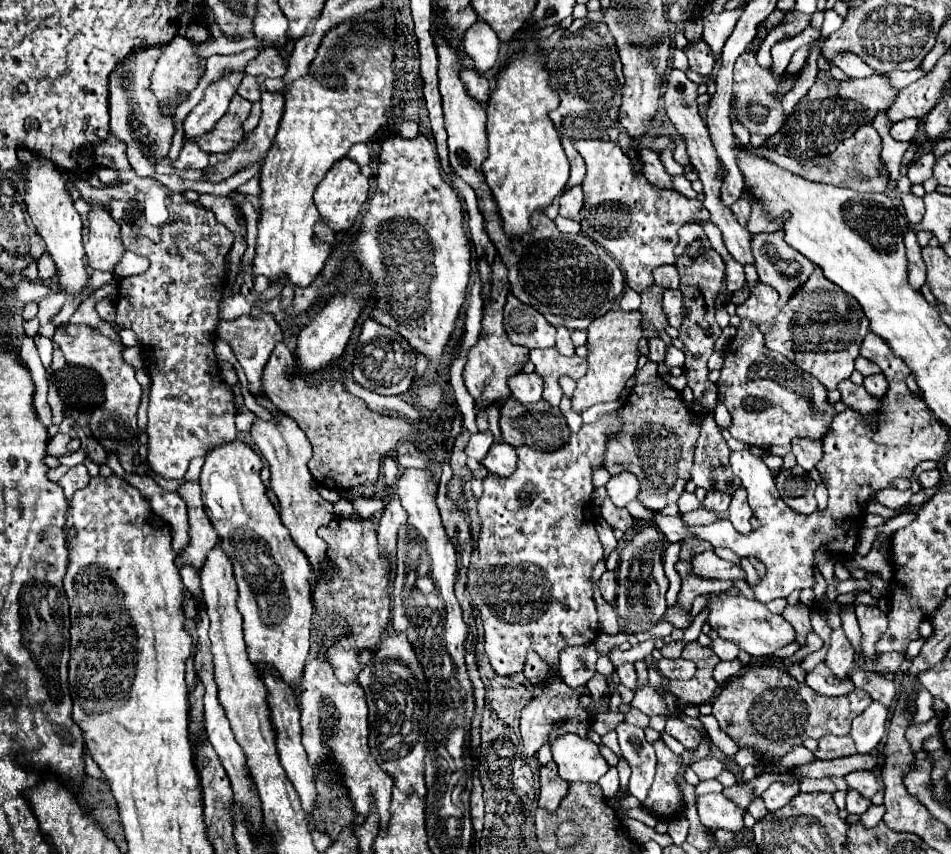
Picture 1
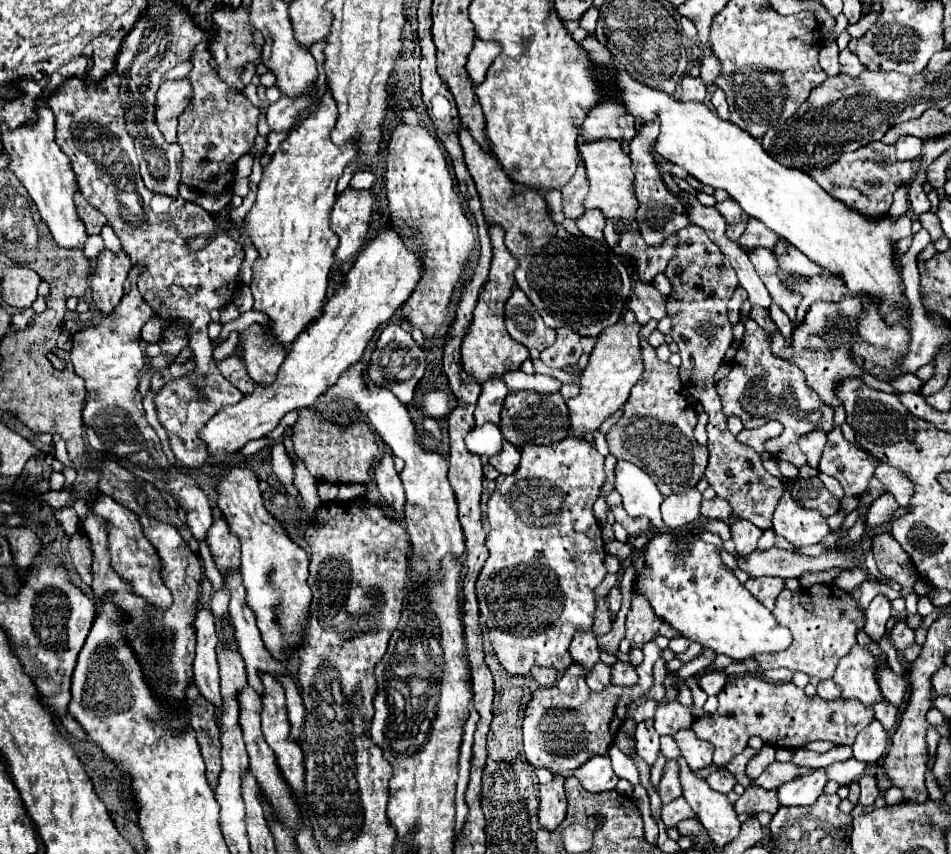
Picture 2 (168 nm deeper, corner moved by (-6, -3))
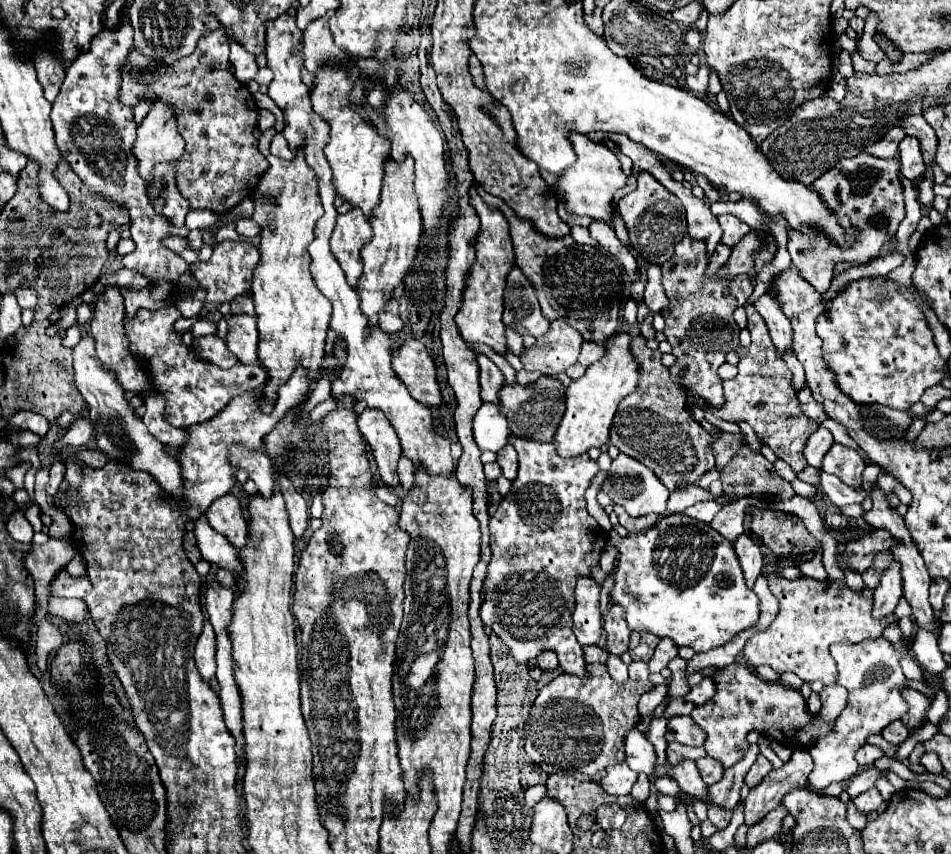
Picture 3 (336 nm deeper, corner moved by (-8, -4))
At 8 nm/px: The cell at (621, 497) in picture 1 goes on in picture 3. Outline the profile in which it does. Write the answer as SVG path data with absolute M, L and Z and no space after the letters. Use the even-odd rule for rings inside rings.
M620 453L612 461L612 467L602 483L602 491L612 499L614 505L622 505L632 517L642 517L648 513L656 513L660 517L666 515L666 501L668 501L670 491L662 485L662 481L646 465L640 465L640 461L634 461L632 457L624 453Z

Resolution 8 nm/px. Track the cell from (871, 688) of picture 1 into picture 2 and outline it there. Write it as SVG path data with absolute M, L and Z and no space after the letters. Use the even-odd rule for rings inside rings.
M888 700L874 702L874 712L876 712L876 718L878 718L888 730L894 728L896 716L898 716L898 708L896 708L896 706L892 706Z

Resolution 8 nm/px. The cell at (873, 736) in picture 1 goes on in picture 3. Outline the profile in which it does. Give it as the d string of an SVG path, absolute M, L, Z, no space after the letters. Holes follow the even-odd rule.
M864 745L864 747L856 753L856 761L858 761L860 767L868 767L868 765L872 765L876 759L880 759L882 755L884 755L884 753L882 753L880 747L876 747L876 745Z

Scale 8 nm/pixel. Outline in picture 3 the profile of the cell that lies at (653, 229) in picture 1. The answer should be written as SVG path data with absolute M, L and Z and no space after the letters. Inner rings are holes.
M570 133L568 139L574 147L576 163L570 165L568 169L564 169L562 177L558 177L558 183L554 187L550 187L550 193L556 195L556 199L560 203L564 203L564 207L572 213L610 223L612 211L614 211L612 197L618 189L622 189L626 185L626 173L622 169L622 163L604 143L590 141L588 135Z

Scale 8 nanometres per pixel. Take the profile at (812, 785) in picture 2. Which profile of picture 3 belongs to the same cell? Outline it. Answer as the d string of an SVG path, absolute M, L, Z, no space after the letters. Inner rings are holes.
M902 617L900 629L902 629L902 641L906 645L902 653L898 653L894 645L884 637L868 639L856 645L850 641L832 645L830 655L838 663L838 685L848 689L848 705L842 711L842 715L836 719L832 731L810 747L810 755L816 759L808 783L814 787L814 791L820 793L834 781L846 781L854 777L858 773L858 763L854 759L854 753L862 745L866 745L866 739L870 735L880 733L892 721L902 719L902 715L908 711L908 703L902 697L902 691L908 687L908 679L902 673L900 659L908 655L908 647L916 635L916 625L910 617Z

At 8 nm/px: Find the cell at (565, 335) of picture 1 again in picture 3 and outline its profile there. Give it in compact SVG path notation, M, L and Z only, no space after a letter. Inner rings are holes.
M556 319L550 323L548 333L536 337L532 347L524 347L520 361L526 371L540 371L556 377L576 363L582 341L584 339L576 329L566 325L566 321Z

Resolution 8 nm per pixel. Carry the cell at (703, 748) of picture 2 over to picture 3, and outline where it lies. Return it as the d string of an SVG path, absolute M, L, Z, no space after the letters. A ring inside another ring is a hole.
M706 755L706 757L698 759L696 765L698 765L698 769L700 769L702 779L704 779L706 785L714 785L714 783L718 783L722 779L724 767L720 765L720 761L716 761L716 759L712 759L712 757Z

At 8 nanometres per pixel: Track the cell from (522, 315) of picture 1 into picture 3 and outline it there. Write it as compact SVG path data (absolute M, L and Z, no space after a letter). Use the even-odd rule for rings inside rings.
M514 265L508 273L506 291L504 291L504 325L514 327L520 335L544 335L548 331L548 321L540 311L540 303L530 281Z

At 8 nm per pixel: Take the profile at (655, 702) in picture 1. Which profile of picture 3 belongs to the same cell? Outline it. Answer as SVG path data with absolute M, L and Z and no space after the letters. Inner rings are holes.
M674 717L668 721L666 739L690 747L702 747L706 741L706 733L690 717Z

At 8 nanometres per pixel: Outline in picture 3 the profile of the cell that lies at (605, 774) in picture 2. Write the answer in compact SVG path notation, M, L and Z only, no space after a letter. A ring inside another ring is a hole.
M624 761L624 763L618 763L612 769L608 769L606 777L602 777L602 781L600 781L600 787L608 795L614 795L614 797L630 795L630 789L636 783L636 779L638 779L638 773L632 771L628 767L628 763Z

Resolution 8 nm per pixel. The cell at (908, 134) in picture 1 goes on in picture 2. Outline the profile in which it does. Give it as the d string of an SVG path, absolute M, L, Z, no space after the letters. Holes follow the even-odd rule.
M902 136L894 146L900 160L914 160L922 154L922 140L916 136Z

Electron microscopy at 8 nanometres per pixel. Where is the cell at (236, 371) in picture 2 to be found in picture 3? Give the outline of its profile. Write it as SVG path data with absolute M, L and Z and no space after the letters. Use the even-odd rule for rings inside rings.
M168 305L160 311L140 309L134 317L124 317L124 329L126 339L130 341L130 353L142 361L150 387L162 393L166 399L164 419L178 429L186 429L190 425L204 423L216 417L234 397L264 385L268 375L266 369L260 365L240 363L232 369L220 369L198 359L194 351L182 343L182 333L174 329L174 323L180 317L182 313L174 305Z

